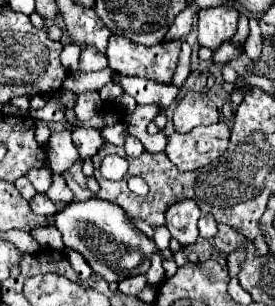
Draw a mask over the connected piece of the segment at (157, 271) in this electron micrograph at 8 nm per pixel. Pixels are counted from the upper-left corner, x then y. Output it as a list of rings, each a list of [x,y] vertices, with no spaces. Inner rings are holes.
[[[153,255],[153,257],[158,257],[158,259],[151,261],[151,266],[145,275],[150,285],[160,282],[160,280],[164,276],[164,269],[162,267],[162,258],[159,255]]]

